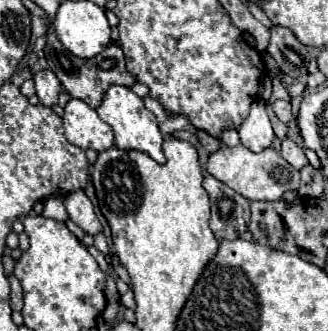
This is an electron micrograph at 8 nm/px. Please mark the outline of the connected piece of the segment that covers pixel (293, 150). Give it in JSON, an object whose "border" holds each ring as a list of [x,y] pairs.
{"border":[[[284,139],[282,141],[282,157],[294,167],[294,169],[302,169],[302,167],[306,167],[308,165],[308,159],[306,159],[306,155],[304,155],[304,151],[294,143],[294,141],[290,141],[290,139]]]}

